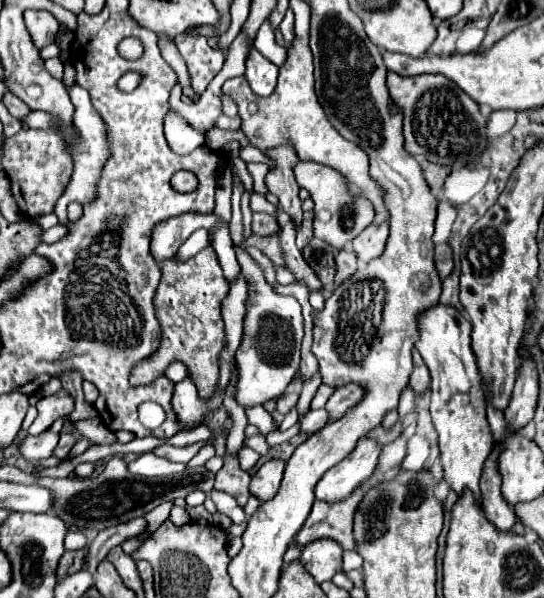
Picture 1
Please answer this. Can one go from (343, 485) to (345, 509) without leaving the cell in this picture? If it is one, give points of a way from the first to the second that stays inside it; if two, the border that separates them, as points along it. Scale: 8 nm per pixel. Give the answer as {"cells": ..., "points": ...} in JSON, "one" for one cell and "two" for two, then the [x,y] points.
{"cells":"two","points":[[315,500],[326,502],[344,500],[361,483],[369,480],[373,474]]}

